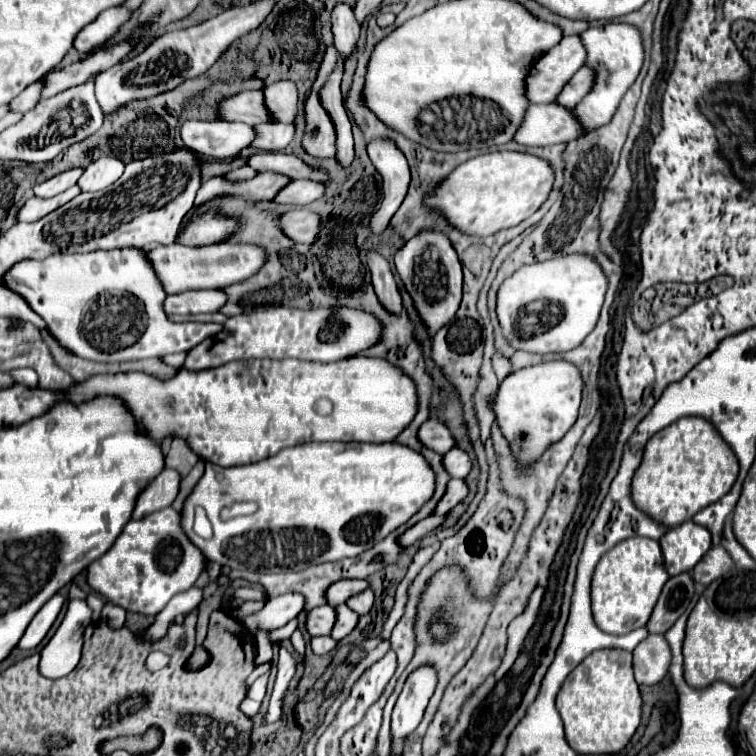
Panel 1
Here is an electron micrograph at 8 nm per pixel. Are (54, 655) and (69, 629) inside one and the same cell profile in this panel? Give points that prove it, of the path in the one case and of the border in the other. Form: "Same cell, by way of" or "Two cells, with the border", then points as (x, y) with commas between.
Same cell, by way of (57, 642)

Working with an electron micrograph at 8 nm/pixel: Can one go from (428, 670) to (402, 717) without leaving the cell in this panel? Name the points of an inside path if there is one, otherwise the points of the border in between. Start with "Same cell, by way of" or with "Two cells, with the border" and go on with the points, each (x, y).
Same cell, by way of (411, 715)

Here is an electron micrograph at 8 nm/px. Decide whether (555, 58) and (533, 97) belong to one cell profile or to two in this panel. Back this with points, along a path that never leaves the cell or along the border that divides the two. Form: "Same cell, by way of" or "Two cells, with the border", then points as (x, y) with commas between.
Same cell, by way of (535, 85)

